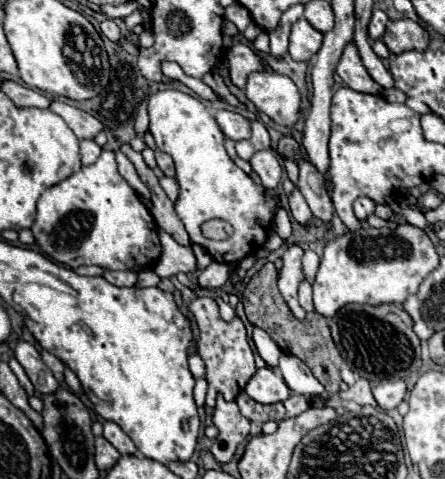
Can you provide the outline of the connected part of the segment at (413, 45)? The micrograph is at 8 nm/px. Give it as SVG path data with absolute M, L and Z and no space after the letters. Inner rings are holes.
M401 18L387 24L383 42L391 54L401 54L407 50L423 52L429 46L429 34L417 22L409 18Z

